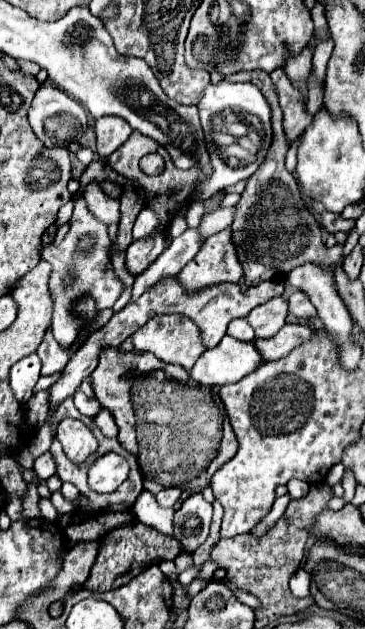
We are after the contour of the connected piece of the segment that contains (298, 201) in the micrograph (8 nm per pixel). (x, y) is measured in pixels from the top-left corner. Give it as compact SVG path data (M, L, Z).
M256 69L256 71L242 71L242 73L236 73L236 75L228 75L226 79L228 81L250 81L250 83L254 83L262 91L262 95L266 97L266 101L270 103L270 109L272 109L272 145L270 145L270 151L268 151L264 163L258 167L258 171L250 179L246 179L246 189L240 195L240 201L238 201L236 213L234 213L234 221L230 225L232 243L236 247L238 261L244 269L244 283L254 287L262 281L270 281L274 275L286 275L286 273L290 273L290 269L294 269L294 267L298 267L306 261L322 261L322 265L330 265L330 261L342 261L343 246L346 240L342 245L335 245L330 249L324 245L320 223L306 209L294 175L290 171L286 171L286 167L284 167L284 157L286 157L288 145L286 145L286 137L284 137L284 129L282 129L282 109L278 105L276 87L274 87L270 75L266 71Z

